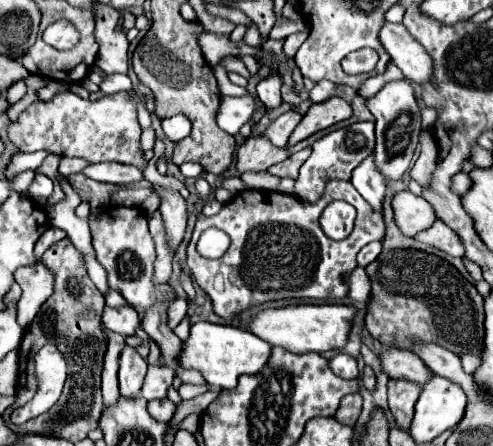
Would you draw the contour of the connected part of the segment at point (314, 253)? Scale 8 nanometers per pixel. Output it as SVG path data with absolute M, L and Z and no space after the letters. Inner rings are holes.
M328 181L324 195L314 205L304 205L292 195L272 191L242 191L230 199L218 215L198 215L188 245L188 267L196 283L212 299L216 315L230 319L250 305L276 299L344 299L348 291L344 285L344 273L356 267L356 253L366 243L382 239L382 215L376 215L348 181ZM334 199L350 203L358 213L354 231L344 241L332 241L326 237L318 223L322 209ZM210 227L222 229L232 241L220 259L206 259L196 251L202 231Z

